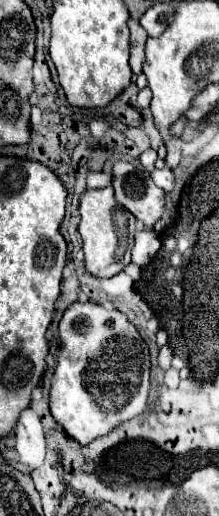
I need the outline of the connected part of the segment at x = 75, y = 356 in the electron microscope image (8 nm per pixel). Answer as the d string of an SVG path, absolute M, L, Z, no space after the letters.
M77 301L65 309L63 319L59 321L59 337L61 347L57 357L57 369L51 379L49 409L69 437L79 441L81 445L87 445L99 435L105 435L117 423L129 421L143 413L149 393L149 349L147 343L141 339L137 327L127 319L125 313L117 309L105 309L91 301Z

